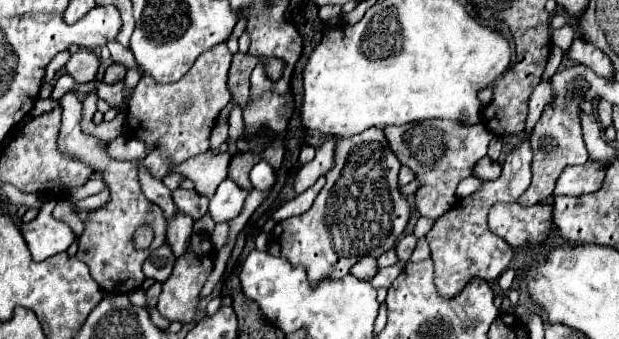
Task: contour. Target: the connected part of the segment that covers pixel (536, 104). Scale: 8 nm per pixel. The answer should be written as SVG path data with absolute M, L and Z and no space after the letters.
M542 81L542 83L534 89L534 93L530 95L526 127L524 127L524 131L522 131L520 135L516 135L520 141L524 139L524 135L530 135L530 133L532 133L534 125L536 125L536 123L538 123L538 119L540 119L542 109L550 103L550 99L552 99L552 87L550 87L550 81Z

